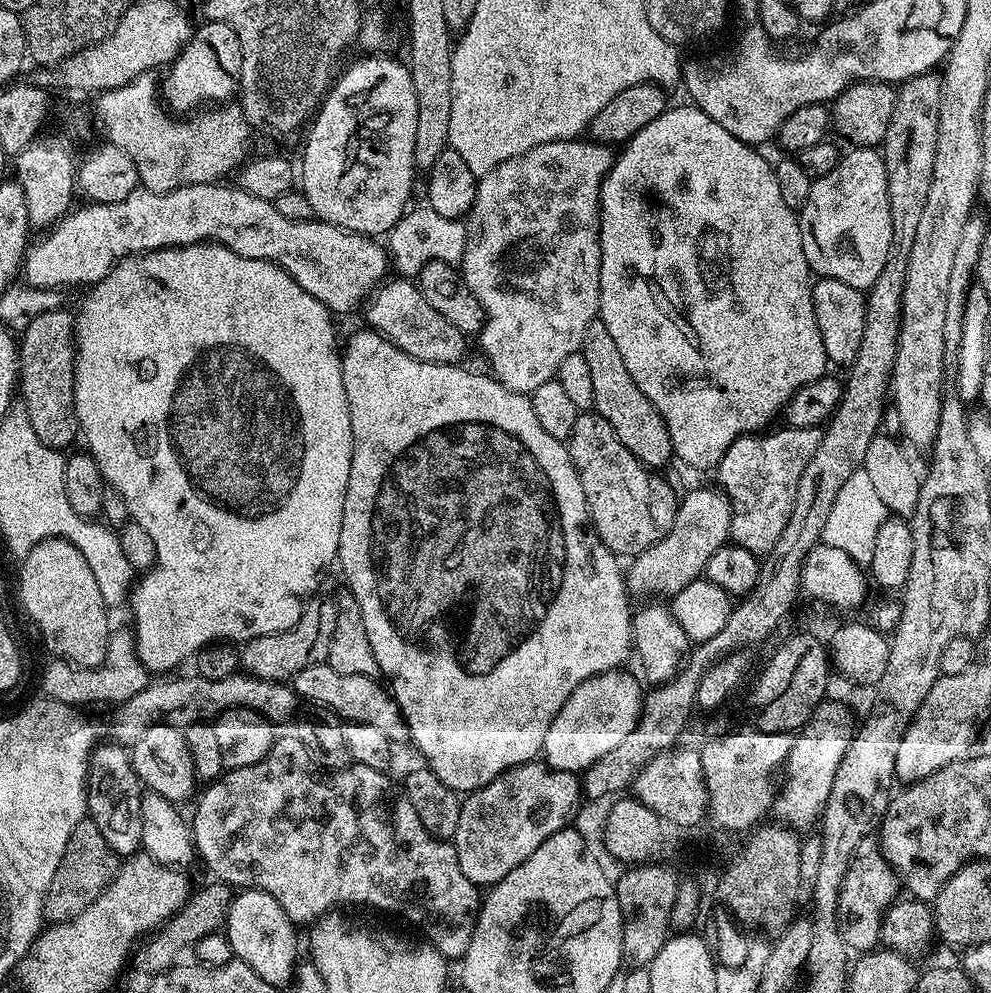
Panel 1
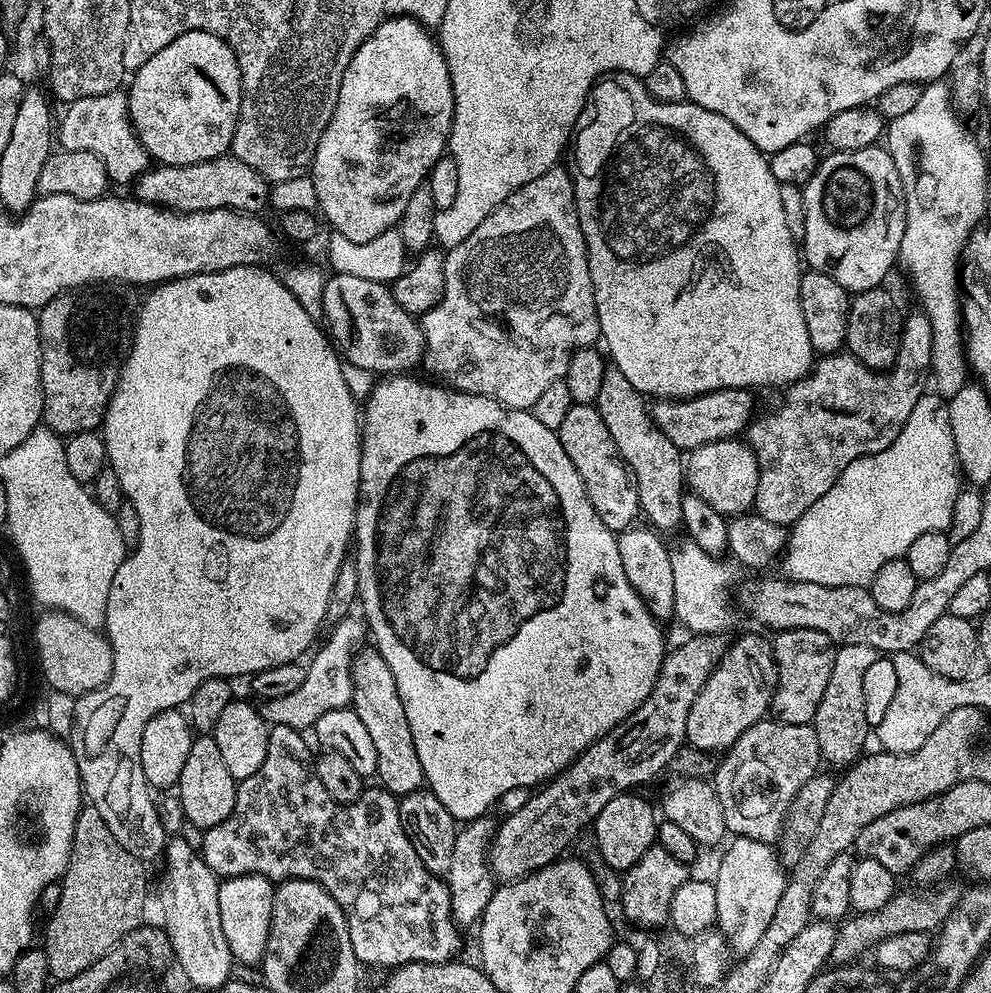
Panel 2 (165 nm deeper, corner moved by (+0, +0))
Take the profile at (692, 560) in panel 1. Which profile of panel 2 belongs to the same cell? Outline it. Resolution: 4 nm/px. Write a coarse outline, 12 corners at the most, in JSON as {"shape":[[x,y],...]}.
{"shape":[[743,439],[691,449],[686,484],[729,518],[753,511],[758,462]]}

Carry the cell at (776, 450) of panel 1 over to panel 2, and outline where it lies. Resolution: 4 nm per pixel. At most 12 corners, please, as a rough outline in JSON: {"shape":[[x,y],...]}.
{"shape":[[931,326],[888,371],[820,356],[757,415],[754,512],[795,524],[929,391]]}

